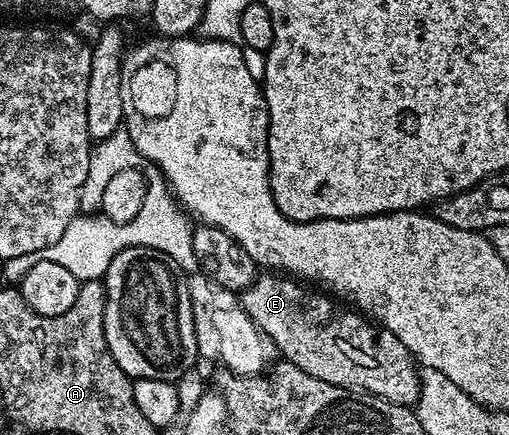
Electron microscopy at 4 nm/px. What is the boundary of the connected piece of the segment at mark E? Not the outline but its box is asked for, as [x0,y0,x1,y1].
[241,273,421,407]

